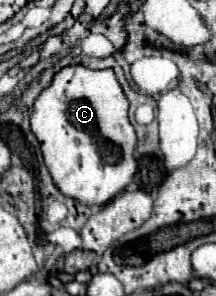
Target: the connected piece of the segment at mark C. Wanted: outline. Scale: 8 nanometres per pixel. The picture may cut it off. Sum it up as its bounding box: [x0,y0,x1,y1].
[30,64,136,206]

